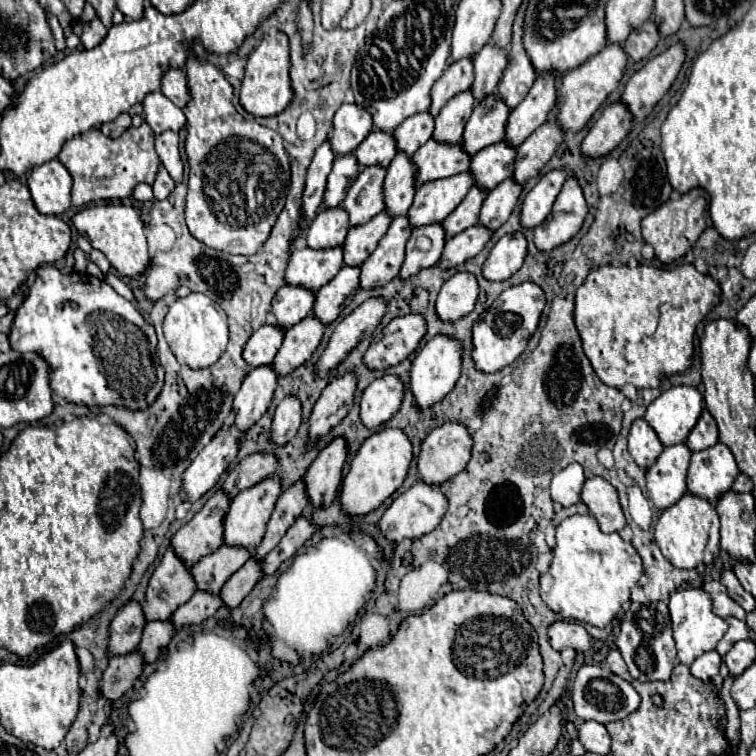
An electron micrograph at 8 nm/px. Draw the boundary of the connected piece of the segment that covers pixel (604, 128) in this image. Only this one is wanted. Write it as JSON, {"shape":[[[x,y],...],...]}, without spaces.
{"shape":[[[615,102],[607,106],[601,114],[601,118],[591,126],[589,134],[581,142],[581,154],[585,158],[603,158],[613,148],[619,146],[619,142],[629,134],[631,130],[631,114],[621,102]]]}

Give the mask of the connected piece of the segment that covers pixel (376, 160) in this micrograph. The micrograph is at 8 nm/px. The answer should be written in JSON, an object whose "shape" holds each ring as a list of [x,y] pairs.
{"shape":[[[373,130],[361,144],[359,148],[353,152],[359,166],[383,166],[387,168],[391,158],[397,154],[395,150],[395,140],[391,134],[381,132],[381,130]]]}

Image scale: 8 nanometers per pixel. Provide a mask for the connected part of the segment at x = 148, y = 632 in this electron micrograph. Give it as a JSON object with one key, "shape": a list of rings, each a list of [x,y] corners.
{"shape":[[[171,620],[165,622],[149,622],[143,628],[143,638],[137,646],[139,654],[143,654],[143,662],[145,664],[153,664],[167,648],[167,644],[171,642],[175,634],[175,628],[171,624]]]}

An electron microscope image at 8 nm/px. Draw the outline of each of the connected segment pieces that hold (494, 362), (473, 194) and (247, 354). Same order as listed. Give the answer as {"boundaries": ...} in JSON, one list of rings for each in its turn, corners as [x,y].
{"boundaries":[[[[523,282],[519,286],[503,290],[499,298],[485,310],[473,326],[473,352],[471,358],[477,370],[483,372],[497,372],[511,364],[525,348],[539,324],[539,316],[545,308],[543,290],[533,282]]],[[[473,186],[469,194],[463,198],[463,202],[443,220],[443,230],[447,230],[447,240],[451,240],[455,234],[477,224],[477,214],[485,196],[487,194],[481,188]]],[[[261,326],[249,340],[247,346],[243,346],[243,360],[249,368],[271,364],[277,348],[283,342],[283,332],[277,326]]]]}

